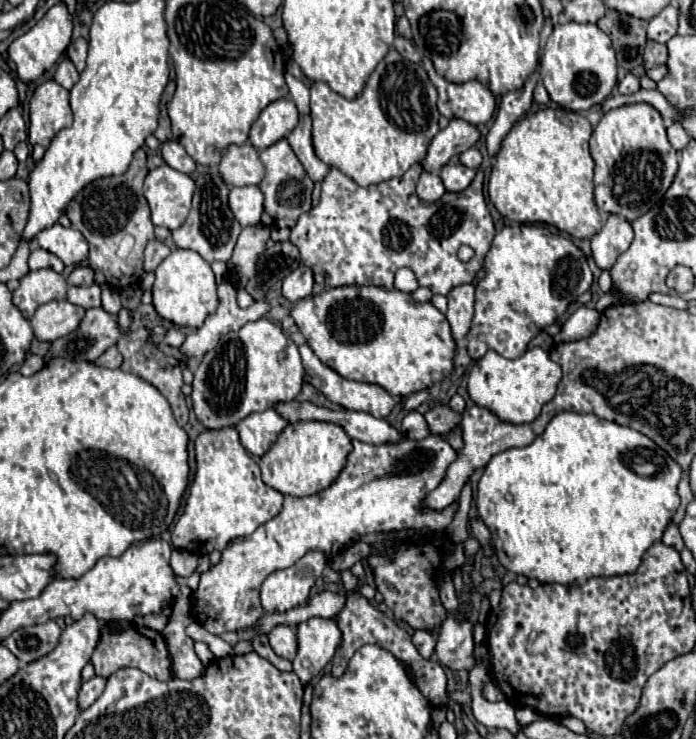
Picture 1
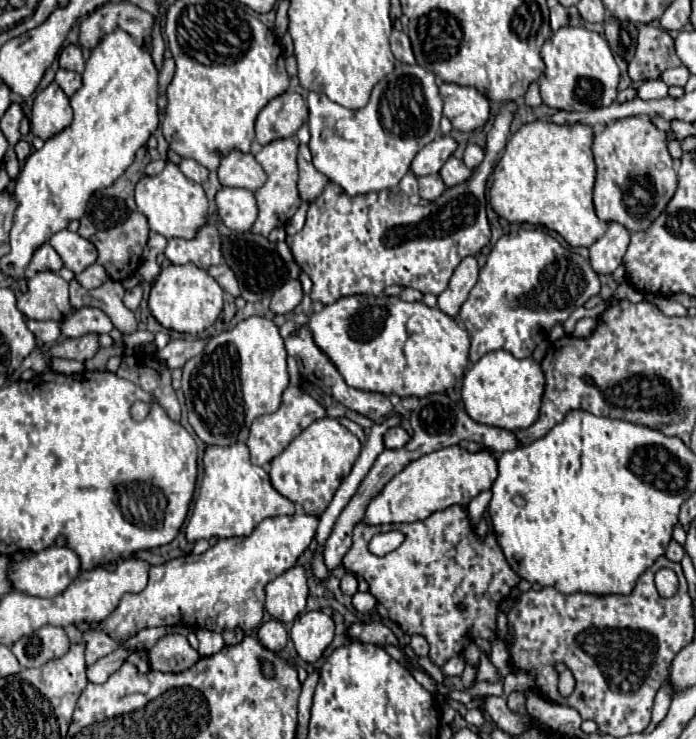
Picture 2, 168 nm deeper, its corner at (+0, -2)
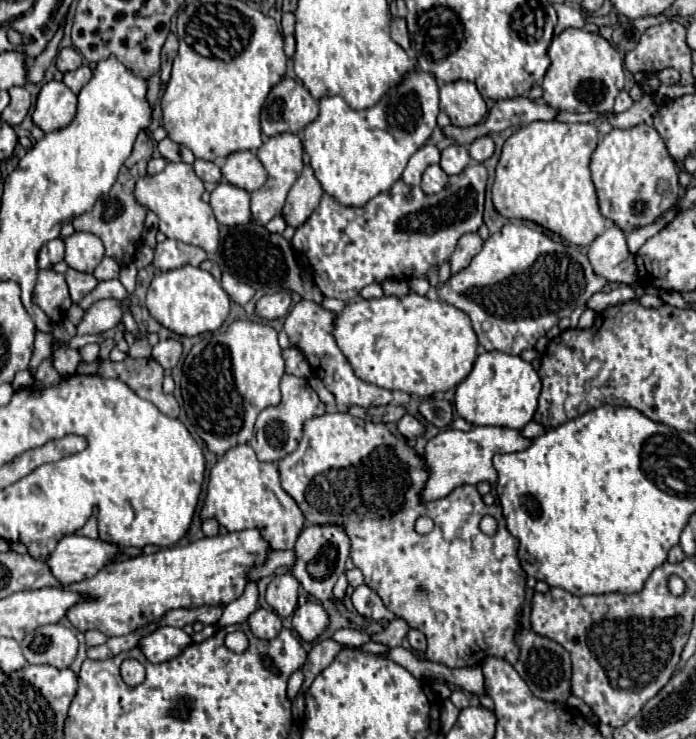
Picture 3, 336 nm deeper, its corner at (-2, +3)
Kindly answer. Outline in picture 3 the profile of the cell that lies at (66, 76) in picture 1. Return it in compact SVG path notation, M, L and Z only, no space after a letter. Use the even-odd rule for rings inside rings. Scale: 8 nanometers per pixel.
M82 66L82 68L78 68L78 70L66 72L66 74L64 74L64 84L66 84L74 94L78 94L80 88L90 80L90 76L92 76L92 70L90 70L88 66Z

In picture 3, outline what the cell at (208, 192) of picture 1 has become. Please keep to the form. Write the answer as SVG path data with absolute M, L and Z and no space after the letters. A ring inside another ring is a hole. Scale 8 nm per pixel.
M164 240L162 244L156 246L152 266L158 270L172 270L172 268L180 268L184 264L200 266L206 258L208 258L206 252L198 246L184 244L180 240Z

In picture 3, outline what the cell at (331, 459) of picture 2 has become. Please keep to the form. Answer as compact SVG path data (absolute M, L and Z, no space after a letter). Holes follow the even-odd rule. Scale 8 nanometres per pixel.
M326 412L304 422L298 448L278 460L278 470L282 488L296 500L310 524L342 524L346 528L350 536L350 558L362 570L366 586L378 592L390 612L404 618L410 628L420 630L428 638L426 658L430 662L450 668L478 666L488 656L504 658L510 664L516 662L518 646L514 634L524 602L526 574L516 556L518 538L506 530L498 504L484 506L474 486L460 486L448 498L422 504L418 494L428 478L424 460L404 440L392 436L386 424L364 422L348 412ZM488 514L498 522L494 536L478 528L480 518ZM418 516L430 516L434 520L430 534L422 536L414 532Z

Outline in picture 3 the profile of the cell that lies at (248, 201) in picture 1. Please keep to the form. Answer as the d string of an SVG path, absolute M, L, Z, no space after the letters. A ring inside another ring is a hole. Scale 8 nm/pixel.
M220 182L216 186L210 194L210 206L220 224L238 226L250 222L250 192L230 182Z

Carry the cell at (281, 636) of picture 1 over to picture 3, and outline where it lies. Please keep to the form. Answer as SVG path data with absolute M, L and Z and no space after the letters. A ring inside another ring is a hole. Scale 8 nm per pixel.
M256 610L250 620L248 620L252 632L262 638L262 640L272 640L278 636L278 632L282 630L282 620L278 614L274 614L272 610Z

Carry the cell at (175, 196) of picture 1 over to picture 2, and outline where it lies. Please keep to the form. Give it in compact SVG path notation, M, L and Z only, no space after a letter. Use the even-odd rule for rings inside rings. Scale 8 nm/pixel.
M166 163L164 171L154 177L142 177L136 183L136 205L138 211L148 219L148 225L154 233L164 235L166 239L180 237L180 239L194 239L198 227L208 223L208 199L200 183L190 181L178 165Z

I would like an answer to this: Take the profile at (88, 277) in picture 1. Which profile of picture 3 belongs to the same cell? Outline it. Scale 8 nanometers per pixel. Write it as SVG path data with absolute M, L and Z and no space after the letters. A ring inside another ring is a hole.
M102 258L102 262L92 272L92 276L96 280L112 280L112 278L118 278L118 272L120 272L120 266L112 258Z

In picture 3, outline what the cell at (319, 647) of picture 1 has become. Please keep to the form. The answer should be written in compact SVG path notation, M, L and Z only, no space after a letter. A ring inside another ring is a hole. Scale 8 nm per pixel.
M306 602L296 608L292 626L304 642L314 642L330 624L330 618L320 602Z

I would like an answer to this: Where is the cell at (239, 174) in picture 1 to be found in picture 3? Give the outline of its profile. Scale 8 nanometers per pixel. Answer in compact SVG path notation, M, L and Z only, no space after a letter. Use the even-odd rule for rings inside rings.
M234 152L234 154L230 154L222 166L222 176L230 184L244 188L248 192L258 190L268 178L268 174L266 174L262 162L258 160L256 152Z

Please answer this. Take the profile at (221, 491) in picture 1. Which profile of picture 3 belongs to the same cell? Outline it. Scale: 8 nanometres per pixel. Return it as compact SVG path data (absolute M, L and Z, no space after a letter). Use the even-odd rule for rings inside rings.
M240 444L230 448L224 456L218 458L218 462L212 466L210 470L210 482L208 482L208 492L206 492L206 500L204 506L200 510L200 522L204 520L218 520L220 526L224 526L228 532L236 532L236 530L246 530L246 528L260 528L264 538L268 538L270 546L274 550L292 550L296 544L296 538L300 534L300 530L304 528L304 514L298 508L296 500L292 496L288 496L284 492L284 488L280 486L280 478L278 478L278 468L270 462L260 462L254 454L254 450L248 444Z

